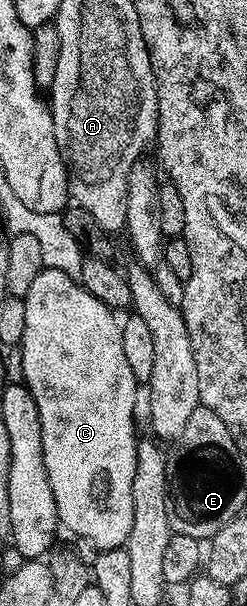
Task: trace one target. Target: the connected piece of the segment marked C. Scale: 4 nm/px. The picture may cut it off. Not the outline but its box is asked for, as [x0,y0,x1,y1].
[21,267,139,551]

